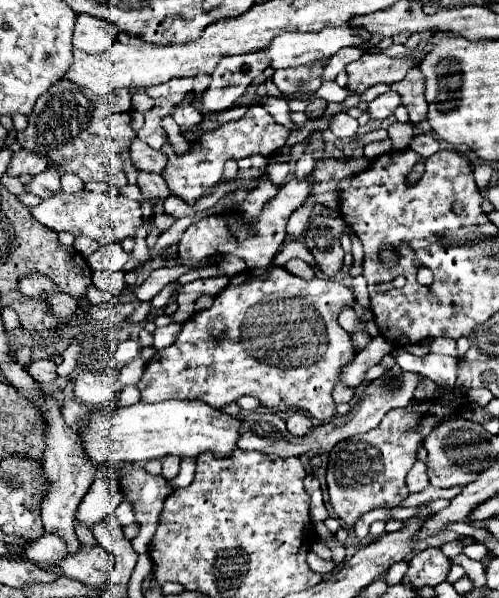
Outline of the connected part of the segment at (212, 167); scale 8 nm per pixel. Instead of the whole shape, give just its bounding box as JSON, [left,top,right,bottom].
[162,105,290,203]

